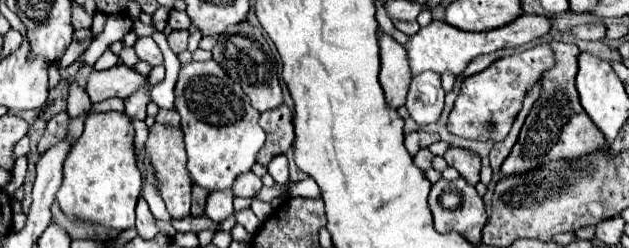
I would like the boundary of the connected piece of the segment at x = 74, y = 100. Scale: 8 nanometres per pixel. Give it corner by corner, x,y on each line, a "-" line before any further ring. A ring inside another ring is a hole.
64,68
60,69
62,78
66,78
69,83
69,95
67,97
67,113
69,117
79,117
81,113
87,111
87,93
81,91
81,87
77,85
75,78
70,76

